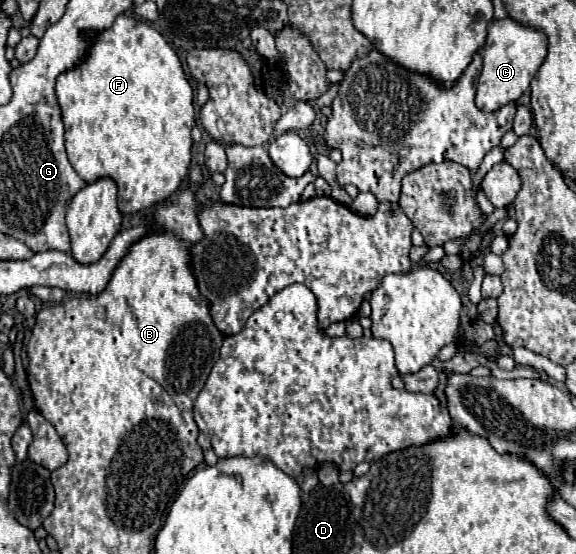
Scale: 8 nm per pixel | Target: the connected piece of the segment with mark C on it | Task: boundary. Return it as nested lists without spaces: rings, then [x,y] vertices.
[[[511,18],[493,20],[487,28],[487,42],[481,52],[483,68],[475,96],[477,108],[481,108],[483,112],[495,112],[509,102],[517,102],[523,96],[523,92],[529,90],[529,82],[545,56],[547,56],[545,34],[539,34],[539,30],[519,26]]]

